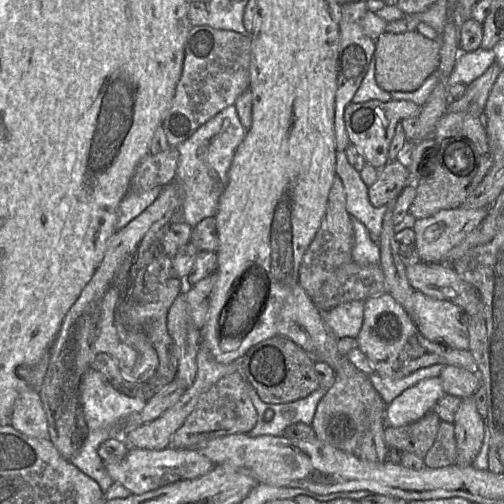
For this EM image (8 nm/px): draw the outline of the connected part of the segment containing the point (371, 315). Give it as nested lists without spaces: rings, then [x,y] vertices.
[[[388,292],[365,301],[363,324],[356,339],[358,347],[381,377],[400,379],[436,364],[457,366],[473,373],[478,370],[470,351],[450,348],[426,339],[412,317]]]

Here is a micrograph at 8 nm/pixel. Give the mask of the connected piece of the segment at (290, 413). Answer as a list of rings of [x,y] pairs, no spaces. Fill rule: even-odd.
[[[248,383],[248,393],[258,414],[257,424],[248,434],[252,437],[283,436],[291,424],[302,422],[312,426],[317,406],[327,392],[327,389],[319,388],[294,402],[268,404],[260,399],[254,387]]]

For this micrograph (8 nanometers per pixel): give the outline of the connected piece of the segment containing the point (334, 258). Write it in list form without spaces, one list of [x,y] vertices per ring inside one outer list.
[[[336,175],[328,197],[328,204],[321,226],[305,252],[299,267],[299,284],[312,301],[331,273],[343,264],[353,261],[354,230],[352,217],[347,211],[346,194],[341,179]]]

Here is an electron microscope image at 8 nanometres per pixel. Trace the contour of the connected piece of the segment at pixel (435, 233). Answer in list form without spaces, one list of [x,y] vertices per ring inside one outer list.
[[[489,207],[442,210],[430,217],[417,219],[414,224],[416,235],[416,259],[424,263],[440,263],[447,253],[460,244],[488,215]]]

